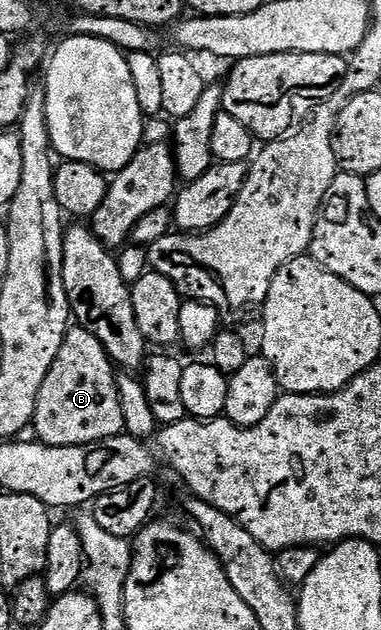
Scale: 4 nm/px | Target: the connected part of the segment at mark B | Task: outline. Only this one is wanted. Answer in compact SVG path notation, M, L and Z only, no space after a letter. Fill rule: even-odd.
M71 327L63 339L63 347L59 347L59 355L55 355L55 363L47 371L47 379L43 379L43 387L39 387L39 399L35 407L31 426L36 440L51 447L75 447L90 445L108 437L120 437L125 433L123 423L123 407L119 399L117 386L118 370L113 360L107 355L103 343L90 329Z

